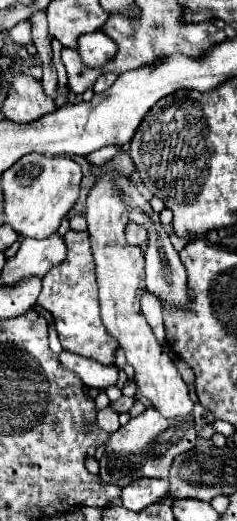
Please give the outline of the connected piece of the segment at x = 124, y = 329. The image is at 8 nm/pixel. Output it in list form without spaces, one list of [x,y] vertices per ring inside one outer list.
[[[97,181],[87,197],[85,207],[89,241],[95,257],[97,285],[99,285],[99,305],[101,321],[111,337],[117,339],[119,347],[125,351],[127,363],[135,369],[135,383],[139,393],[155,407],[165,419],[183,417],[193,413],[193,401],[189,399],[189,389],[181,379],[175,363],[157,343],[145,315],[141,313],[139,299],[145,291],[145,271],[143,271],[143,251],[125,241],[127,225],[127,205],[115,195],[111,183]]]

